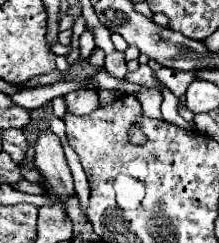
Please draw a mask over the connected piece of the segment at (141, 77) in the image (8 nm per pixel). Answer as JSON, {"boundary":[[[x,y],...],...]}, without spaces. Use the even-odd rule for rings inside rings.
{"boundary":[[[141,64],[135,72],[127,74],[127,80],[131,83],[145,84],[145,86],[157,86],[153,78],[153,70],[147,64]]]}

